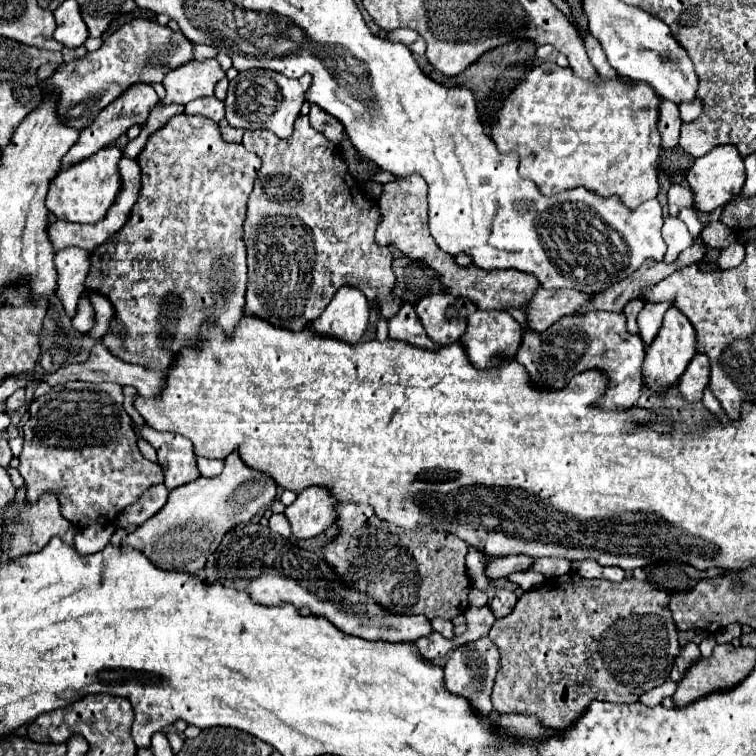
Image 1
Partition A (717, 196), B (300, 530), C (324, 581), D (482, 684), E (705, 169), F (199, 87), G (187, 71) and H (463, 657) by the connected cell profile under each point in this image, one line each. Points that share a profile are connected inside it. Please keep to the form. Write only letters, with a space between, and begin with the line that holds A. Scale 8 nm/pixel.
A E
B
C
D H
F G

